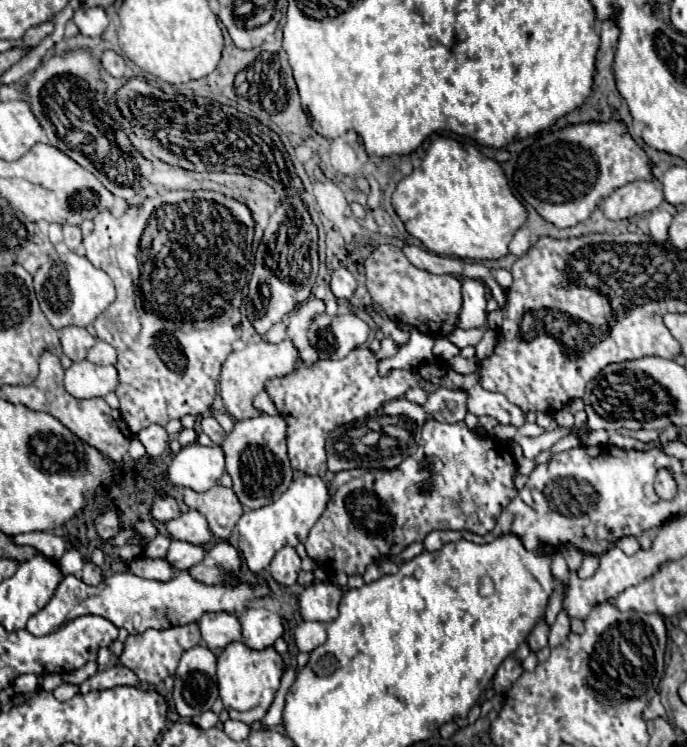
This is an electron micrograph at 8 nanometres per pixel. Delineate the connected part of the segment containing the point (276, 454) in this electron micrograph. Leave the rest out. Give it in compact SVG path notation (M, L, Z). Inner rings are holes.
M260 414L256 418L234 420L234 428L226 434L222 450L226 452L226 472L232 478L232 490L244 508L272 504L288 490L292 482L292 466L286 454L286 422L282 416Z

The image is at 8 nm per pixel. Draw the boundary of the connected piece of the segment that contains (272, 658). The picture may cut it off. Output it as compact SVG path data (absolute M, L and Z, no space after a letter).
M232 642L224 648L222 656L218 658L218 690L224 702L224 708L232 708L238 712L252 710L256 706L268 710L274 694L280 686L280 678L284 674L284 662L280 654L268 646L264 650L252 650L242 642Z

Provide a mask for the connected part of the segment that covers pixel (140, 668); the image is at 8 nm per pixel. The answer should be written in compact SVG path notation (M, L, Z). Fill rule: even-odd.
M198 624L188 626L168 626L168 630L144 630L144 634L130 634L124 640L124 652L118 656L118 664L130 668L142 682L142 686L156 686L166 676L174 676L182 650L190 650L200 644Z

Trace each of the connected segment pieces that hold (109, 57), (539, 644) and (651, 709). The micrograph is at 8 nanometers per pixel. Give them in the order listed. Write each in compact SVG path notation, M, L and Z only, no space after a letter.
M104 50L100 64L104 66L104 70L108 74L112 74L114 78L124 78L124 70L126 70L126 62L120 54L116 54L114 50Z
M544 622L536 624L536 628L528 636L528 646L532 652L538 652L540 648L548 646L548 626Z
M654 696L654 698L650 700L650 704L646 706L646 710L644 710L644 718L646 718L646 720L652 720L652 718L658 718L658 716L666 716L666 710L664 710L664 706L660 704L660 698Z

